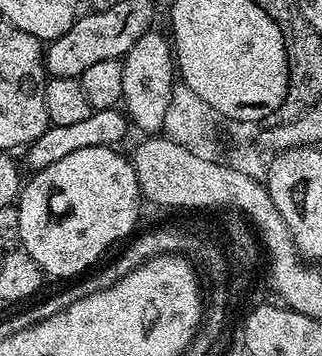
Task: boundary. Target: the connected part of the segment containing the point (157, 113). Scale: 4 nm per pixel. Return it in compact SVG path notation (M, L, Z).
M151 28L126 52L123 59L123 103L124 113L134 127L137 126L145 136L153 136L161 130L163 120L167 116L167 108L171 104L171 96L175 89L175 51L170 39L156 34Z

